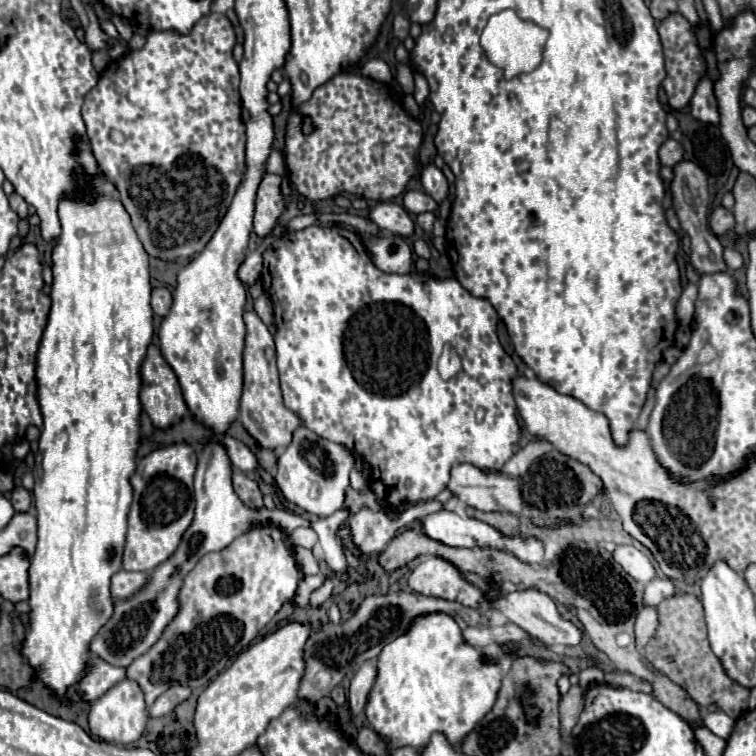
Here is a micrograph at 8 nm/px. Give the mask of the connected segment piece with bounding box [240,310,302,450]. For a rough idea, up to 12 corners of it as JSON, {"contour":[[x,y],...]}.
{"contour":[[244,312],[240,420],[262,448],[292,442],[300,416],[282,404],[274,338]]}

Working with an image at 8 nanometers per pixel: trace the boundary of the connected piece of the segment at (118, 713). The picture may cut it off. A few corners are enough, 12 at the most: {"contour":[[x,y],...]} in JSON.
{"contour":[[124,678],[90,708],[90,732],[136,742],[148,722],[144,692]]}

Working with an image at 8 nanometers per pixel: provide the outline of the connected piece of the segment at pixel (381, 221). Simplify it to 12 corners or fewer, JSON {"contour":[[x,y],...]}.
{"contour":[[378,202],[368,218],[392,234],[410,236],[414,222],[394,202]]}

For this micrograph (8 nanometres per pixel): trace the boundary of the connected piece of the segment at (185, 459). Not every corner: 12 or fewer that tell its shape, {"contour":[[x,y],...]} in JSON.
{"contour":[[170,444],[132,476],[124,570],[152,572],[194,518],[196,452]]}

